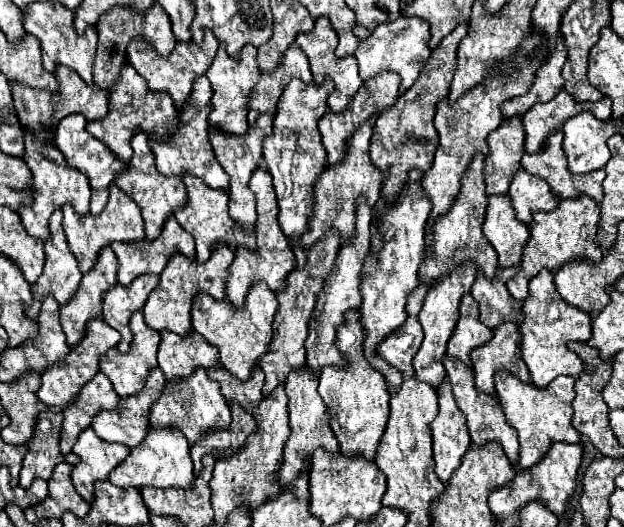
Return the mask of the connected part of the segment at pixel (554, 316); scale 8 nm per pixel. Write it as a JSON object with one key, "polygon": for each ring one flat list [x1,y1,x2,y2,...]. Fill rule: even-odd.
{"polygon":[[542,269,532,281,528,289,528,297,522,305,522,315,528,321,528,333,520,331,520,351,522,359,530,369,530,379,536,387,546,387,558,375,578,377,584,371,584,363,568,349,570,341,588,341,590,339,590,315,570,307,556,291,554,273,550,269]]}

